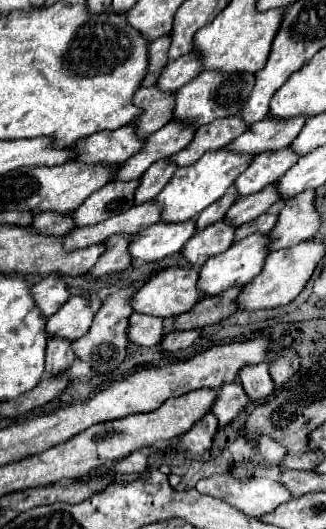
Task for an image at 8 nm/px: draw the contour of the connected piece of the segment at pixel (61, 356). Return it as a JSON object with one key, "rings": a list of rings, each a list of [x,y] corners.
{"rings":[[[49,338],[47,340],[45,372],[49,376],[55,376],[61,370],[67,370],[73,360],[75,360],[75,354],[71,350],[71,340],[59,340],[59,338]]]}

